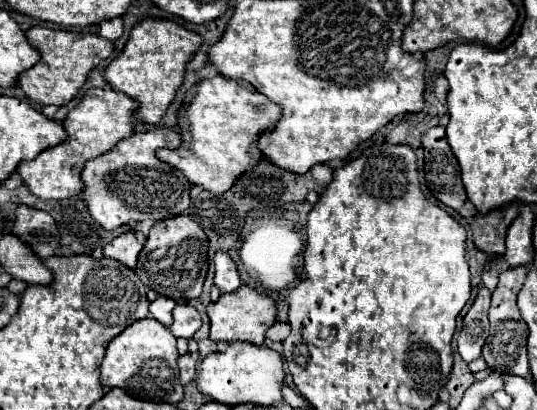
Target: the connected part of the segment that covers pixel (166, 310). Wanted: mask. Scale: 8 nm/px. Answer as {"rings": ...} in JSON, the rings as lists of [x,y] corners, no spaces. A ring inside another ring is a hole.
{"rings":[[[158,295],[156,301],[150,303],[150,315],[160,321],[162,325],[170,327],[172,325],[172,309],[174,309],[176,301],[170,299],[170,297],[164,297],[164,295]]]}

